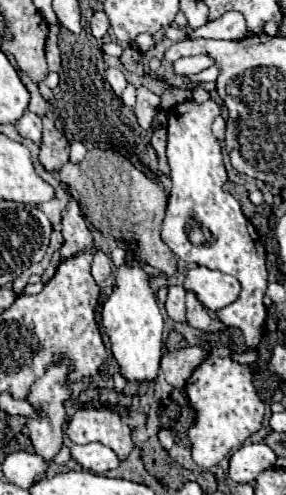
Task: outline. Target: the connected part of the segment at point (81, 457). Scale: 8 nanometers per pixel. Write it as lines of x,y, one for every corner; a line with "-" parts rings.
66,440
66,444
70,446
74,460
78,464
82,464
82,468
86,468
94,474
104,474
104,472
114,470
114,468
120,466
120,460
114,454
114,450
110,450
108,446
104,446
100,442
80,446
80,444
72,444
70,440

